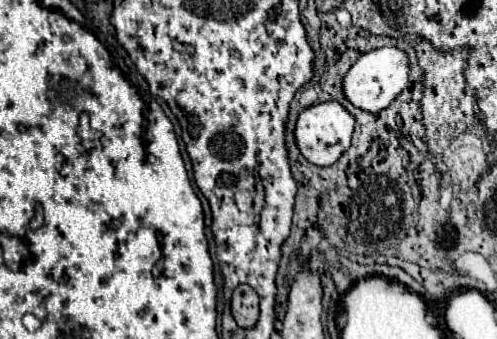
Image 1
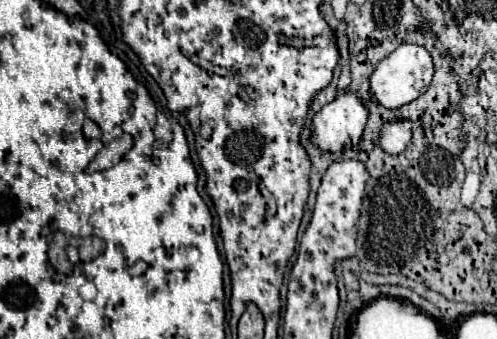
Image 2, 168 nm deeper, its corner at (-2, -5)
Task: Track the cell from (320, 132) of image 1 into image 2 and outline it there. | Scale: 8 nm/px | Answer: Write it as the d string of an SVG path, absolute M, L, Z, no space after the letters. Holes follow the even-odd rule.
M340 94L330 104L322 106L312 118L312 142L320 152L340 152L348 146L358 146L368 120L368 110L356 94Z

